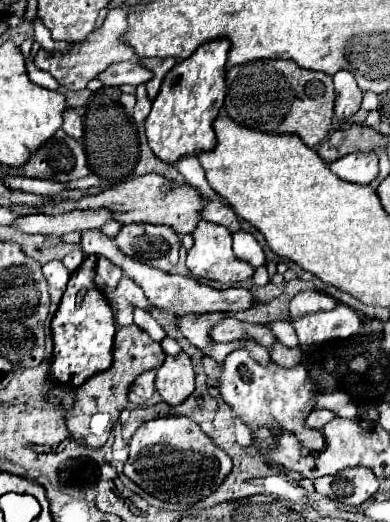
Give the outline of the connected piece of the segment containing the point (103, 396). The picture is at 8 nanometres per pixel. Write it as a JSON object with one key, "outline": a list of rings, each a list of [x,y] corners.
{"outline":[[[137,324],[119,328],[114,337],[111,368],[91,376],[81,386],[73,388],[75,402],[65,412],[65,422],[67,422],[67,430],[69,430],[71,438],[83,446],[101,448],[107,442],[114,418],[119,417],[129,402],[127,394],[129,394],[129,388],[135,382],[135,378],[147,370],[157,370],[163,364],[163,356],[165,354],[163,354],[163,348],[159,346],[159,342],[153,342],[149,338],[149,334],[143,332]]]}

